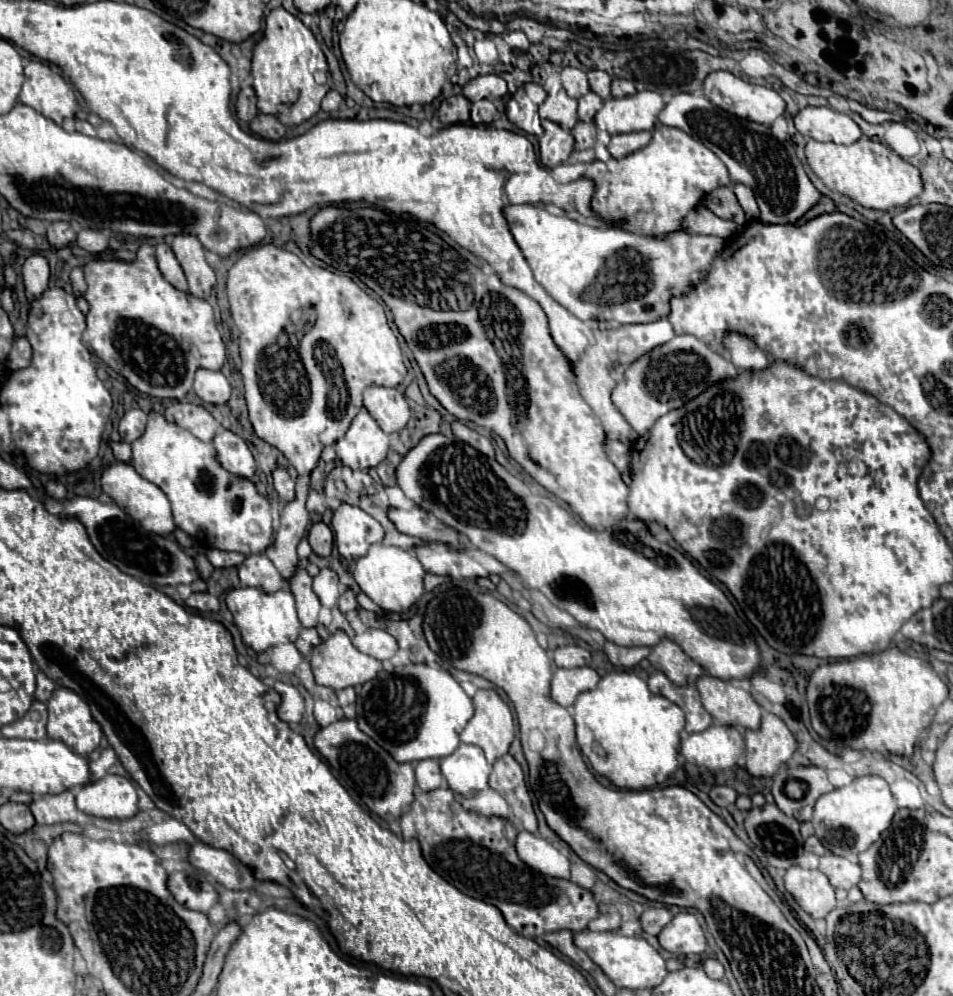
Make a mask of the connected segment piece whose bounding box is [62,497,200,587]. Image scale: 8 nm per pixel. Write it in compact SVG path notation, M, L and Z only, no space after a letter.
M74 497L64 501L64 517L76 517L88 531L88 537L96 551L110 563L114 563L120 571L132 575L134 579L148 583L148 585L190 585L192 581L200 579L194 559L182 551L182 547L170 537L162 537L150 533L140 527L132 517L128 517L118 505L114 503L100 503L92 497Z

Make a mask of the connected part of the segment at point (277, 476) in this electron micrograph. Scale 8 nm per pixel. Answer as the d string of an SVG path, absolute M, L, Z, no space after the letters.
M276 467L272 471L272 481L274 481L274 489L278 491L278 495L284 503L294 499L294 493L296 493L294 491L294 479L290 477L290 473L284 467Z

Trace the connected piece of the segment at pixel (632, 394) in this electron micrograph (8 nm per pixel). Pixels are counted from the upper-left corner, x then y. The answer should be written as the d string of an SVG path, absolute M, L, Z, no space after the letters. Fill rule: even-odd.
M676 335L672 341L654 347L654 351L630 363L630 367L624 371L624 379L612 391L612 403L632 425L632 429L638 435L644 435L656 423L656 419L682 407L716 381L734 377L736 373L736 367L726 357L706 347L706 343L694 335Z

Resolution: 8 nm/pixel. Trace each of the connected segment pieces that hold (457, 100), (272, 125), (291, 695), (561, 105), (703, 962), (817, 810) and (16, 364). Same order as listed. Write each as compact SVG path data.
M464 95L448 97L440 103L438 119L442 125L458 125L470 121L470 101Z
M264 113L256 115L256 119L250 123L250 129L256 135L260 135L264 139L272 139L272 141L282 139L286 133L286 127L274 115L264 115Z
M276 681L274 689L282 697L282 703L278 707L278 717L286 723L298 723L304 713L304 699L302 699L300 691L288 683L282 683L282 681Z
M560 89L556 95L546 97L546 101L540 107L540 117L558 123L564 131L570 131L578 121L576 105L578 105L578 101L568 97L566 91Z
M706 957L706 959L700 959L698 963L706 971L706 975L710 975L712 979L722 979L724 977L724 967L722 967L722 963L718 959Z
M878 775L856 777L850 785L834 789L814 805L812 825L816 829L816 837L824 843L826 849L832 849L834 855L858 855L868 849L882 831L886 831L892 823L898 805L888 789L888 783Z
M18 337L14 341L14 347L8 355L8 369L10 371L18 371L18 369L24 369L30 365L30 359L32 359L32 347L28 343L26 337Z

